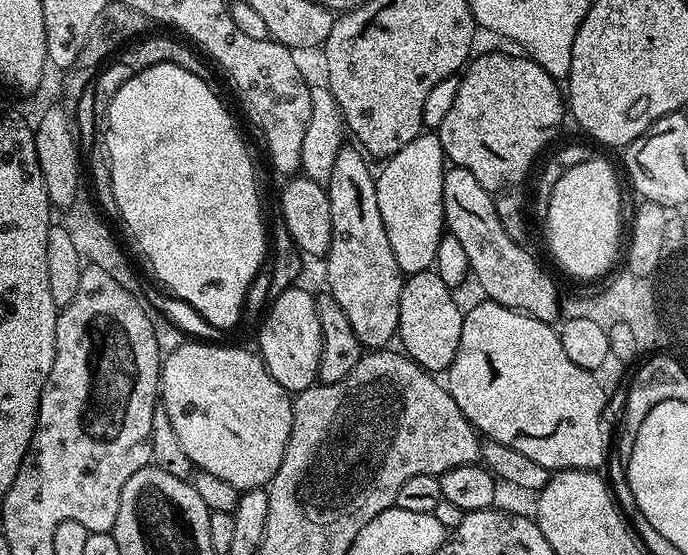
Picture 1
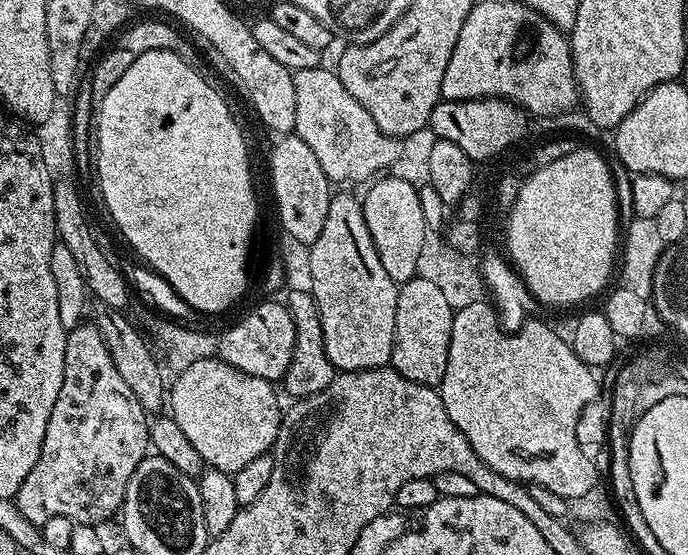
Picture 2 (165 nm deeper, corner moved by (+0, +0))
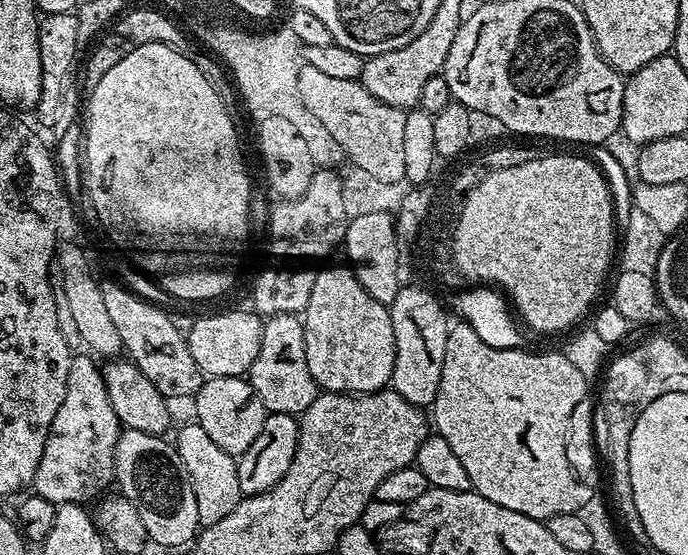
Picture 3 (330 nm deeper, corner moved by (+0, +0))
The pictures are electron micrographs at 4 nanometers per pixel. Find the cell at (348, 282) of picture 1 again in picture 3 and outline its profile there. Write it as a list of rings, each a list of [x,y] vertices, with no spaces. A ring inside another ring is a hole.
[[[341,264],[333,268],[321,267],[314,278],[310,302],[302,313],[306,334],[306,363],[310,366],[310,374],[314,374],[317,389],[353,394],[378,392],[389,387],[394,370],[394,326],[390,322],[389,305],[378,302],[378,298],[370,298],[362,282],[358,282],[355,271]]]

